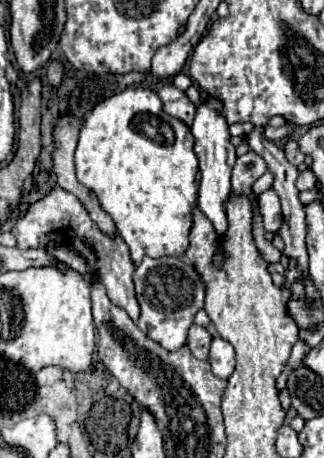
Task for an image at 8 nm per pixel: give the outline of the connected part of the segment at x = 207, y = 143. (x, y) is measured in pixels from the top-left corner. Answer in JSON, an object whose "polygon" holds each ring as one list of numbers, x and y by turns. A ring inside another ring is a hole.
{"polygon":[[206,96,202,100,202,104,198,106,194,124,192,124,192,134,196,138,196,154,198,154,198,162,200,162,200,172,202,172,202,180,198,186,198,206,200,210,212,220,214,228,218,234,224,234,228,228,226,222,226,214,224,214,224,200,230,194,230,172,232,166,236,162,236,154,234,154,234,146,230,142,230,132,228,132,228,122,222,116,222,102,218,98]]}

